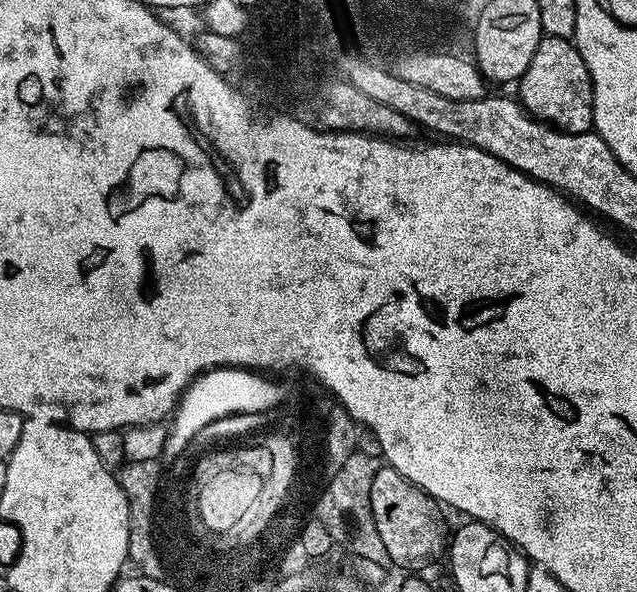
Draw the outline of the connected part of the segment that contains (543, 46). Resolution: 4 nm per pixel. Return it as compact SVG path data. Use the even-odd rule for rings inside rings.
M547 35L536 45L536 53L532 53L532 65L517 80L517 98L526 109L527 115L534 116L540 123L555 127L557 131L567 131L575 135L591 130L594 126L594 87L590 84L590 74L580 57L577 47L569 39Z

